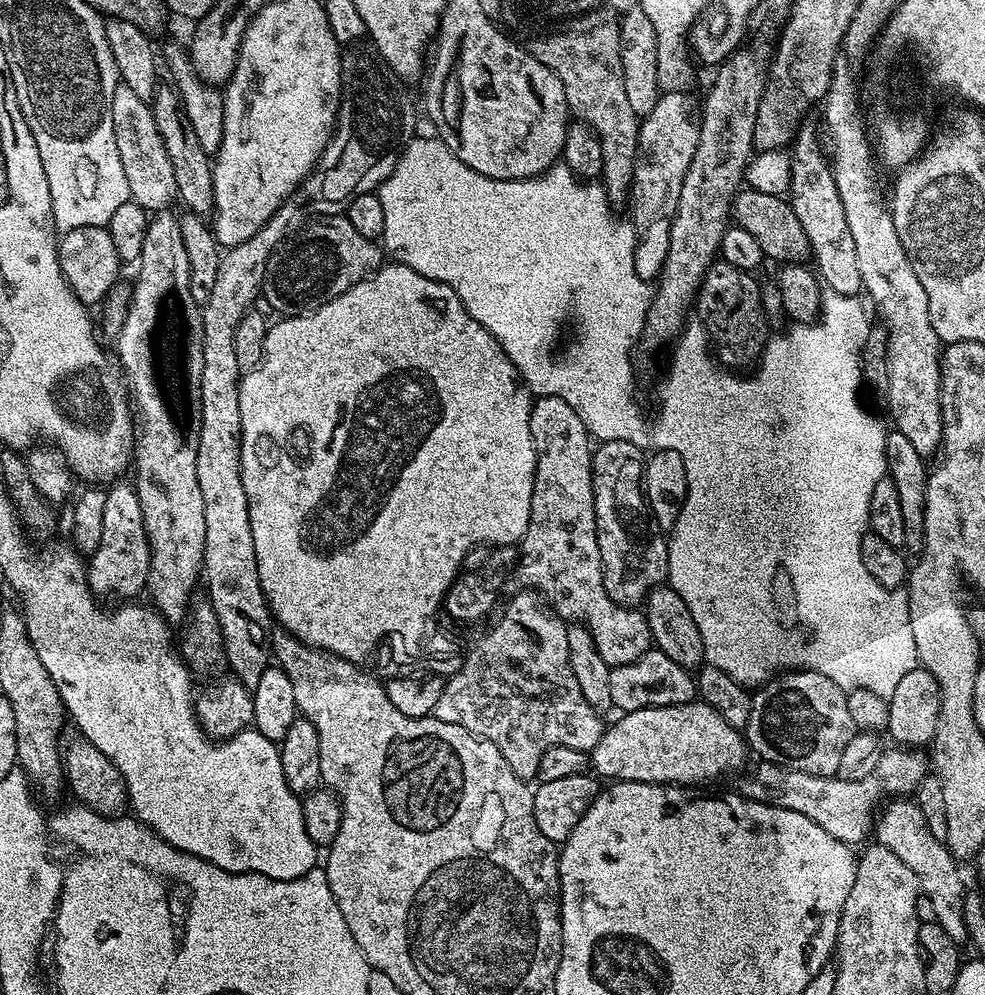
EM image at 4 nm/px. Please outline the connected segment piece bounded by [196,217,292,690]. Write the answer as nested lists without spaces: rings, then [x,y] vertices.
[[[272,217],[246,242],[227,249],[220,257],[218,274],[214,278],[214,290],[210,290],[210,298],[202,305],[204,312],[200,316],[200,332],[204,335],[204,345],[200,348],[200,377],[196,384],[200,387],[200,433],[196,447],[196,469],[198,470],[198,486],[202,490],[202,506],[206,514],[206,542],[204,543],[203,579],[208,580],[206,597],[212,604],[214,613],[221,627],[224,639],[224,652],[227,656],[227,667],[231,675],[238,677],[249,690],[258,686],[258,678],[270,666],[270,609],[264,599],[264,591],[258,578],[258,562],[254,554],[254,534],[250,530],[250,514],[246,490],[240,477],[240,381],[242,373],[234,362],[234,330],[238,322],[253,307],[252,304],[262,292],[266,279],[264,266],[269,256],[280,247],[282,241],[291,233],[288,220],[274,220]]]

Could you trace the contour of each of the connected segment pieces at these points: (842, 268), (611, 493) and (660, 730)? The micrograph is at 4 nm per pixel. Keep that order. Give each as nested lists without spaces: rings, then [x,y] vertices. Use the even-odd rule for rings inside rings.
[[[801,127],[798,135],[795,137],[794,143],[790,148],[790,155],[792,158],[792,187],[790,189],[790,203],[794,214],[798,214],[798,222],[802,222],[802,230],[806,230],[806,238],[808,239],[808,247],[810,249],[811,259],[816,259],[814,263],[815,271],[818,273],[819,279],[822,281],[823,287],[829,293],[837,292],[843,296],[855,296],[861,291],[862,288],[862,274],[858,270],[858,250],[854,248],[854,237],[850,234],[850,225],[846,222],[846,210],[842,206],[842,198],[838,194],[838,186],[836,185],[836,175],[832,173],[832,165],[829,157],[826,155],[826,148],[820,145],[820,140],[811,132],[810,129]]]
[[[605,440],[599,443],[592,456],[592,485],[595,490],[596,541],[603,560],[604,585],[606,592],[616,604],[637,607],[646,599],[652,589],[661,587],[668,577],[668,543],[657,520],[648,509],[643,493],[643,472],[645,455],[642,448],[628,440]]]
[[[703,702],[643,708],[625,712],[619,718],[621,720],[613,724],[611,721],[605,727],[598,746],[594,746],[590,753],[595,775],[605,776],[608,782],[633,780],[647,784],[693,786],[728,776],[731,772],[739,773],[750,757],[741,729],[730,726],[718,710]]]

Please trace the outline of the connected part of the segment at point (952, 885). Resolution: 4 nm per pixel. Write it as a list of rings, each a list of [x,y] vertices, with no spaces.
[[[889,799],[887,803],[883,805],[882,811],[875,821],[874,840],[875,843],[892,850],[917,876],[921,893],[923,893],[926,898],[930,898],[931,905],[934,906],[934,914],[936,915],[935,923],[940,924],[942,930],[946,930],[946,934],[950,934],[950,938],[954,938],[958,942],[967,941],[968,931],[966,930],[966,922],[964,921],[966,887],[964,888],[964,880],[960,877],[961,865],[958,863],[956,857],[952,855],[948,845],[945,844],[944,841],[934,838],[933,832],[930,831],[930,825],[926,823],[926,818],[922,815],[922,810],[916,804],[915,799]]]

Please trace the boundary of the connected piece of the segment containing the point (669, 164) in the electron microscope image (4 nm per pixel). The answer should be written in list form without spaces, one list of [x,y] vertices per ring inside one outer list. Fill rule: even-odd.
[[[688,92],[663,93],[650,110],[648,116],[640,120],[640,138],[636,150],[636,168],[632,172],[632,187],[630,189],[630,205],[632,204],[632,217],[630,223],[636,234],[636,251],[634,252],[634,266],[641,280],[652,282],[659,277],[664,259],[668,257],[670,246],[670,226],[678,210],[678,198],[682,194],[682,178],[686,178],[686,170],[692,161],[692,151],[698,146],[700,130],[698,120],[694,113],[698,104]]]

